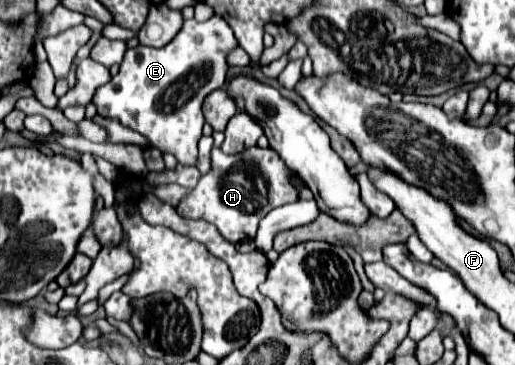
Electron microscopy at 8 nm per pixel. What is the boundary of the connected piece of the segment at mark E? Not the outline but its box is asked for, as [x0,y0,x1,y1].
[93,16,237,166]

